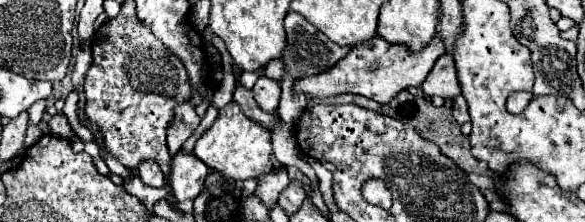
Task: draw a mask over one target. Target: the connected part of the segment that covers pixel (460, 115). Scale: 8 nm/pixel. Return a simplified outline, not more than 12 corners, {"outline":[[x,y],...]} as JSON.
{"outline":[[454,99],[452,115],[460,125],[470,121],[466,99]]}

